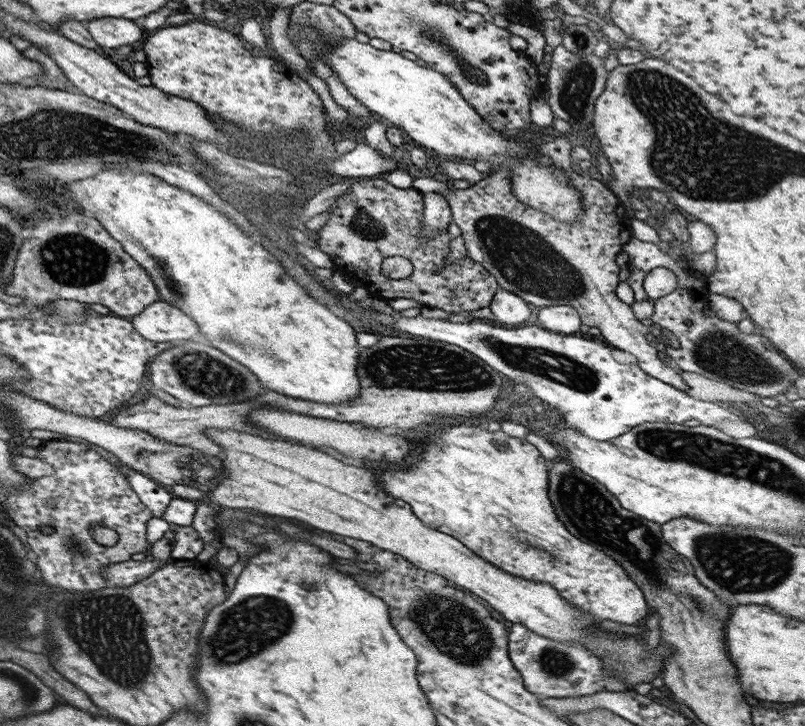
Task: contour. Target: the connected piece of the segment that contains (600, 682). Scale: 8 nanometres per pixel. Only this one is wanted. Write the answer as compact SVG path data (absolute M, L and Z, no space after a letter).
M512 623L509 628L507 650L509 660L521 675L525 689L541 699L580 697L601 691L615 692L629 689L625 688L623 680L609 674L603 668L603 662L583 646L543 638L521 624Z

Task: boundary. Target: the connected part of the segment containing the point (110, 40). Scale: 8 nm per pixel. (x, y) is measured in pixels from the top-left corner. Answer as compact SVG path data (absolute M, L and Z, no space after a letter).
M97 18L87 24L87 32L102 50L115 50L138 41L143 28L125 18Z

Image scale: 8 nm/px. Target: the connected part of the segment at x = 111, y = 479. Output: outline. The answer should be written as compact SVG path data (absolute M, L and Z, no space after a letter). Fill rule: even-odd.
M70 438L56 439L43 441L36 449L36 458L49 464L53 471L50 476L28 480L28 484L8 491L5 500L7 516L17 524L19 530L27 534L25 544L37 556L37 568L47 584L57 589L77 591L77 593L103 589L106 587L106 579L103 577L105 566L115 562L125 562L131 558L131 554L143 553L147 548L145 522L152 518L152 515L131 490L124 474L115 465L103 460L97 452L90 449L87 443ZM47 500L53 502L51 507L45 503ZM41 526L49 526L51 532L39 531ZM99 526L115 530L118 536L115 544L104 547L97 544L93 537L91 538L93 530Z

